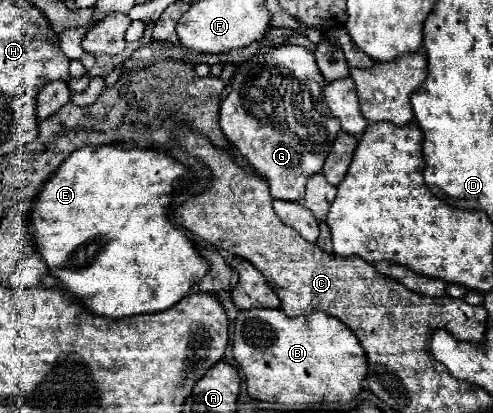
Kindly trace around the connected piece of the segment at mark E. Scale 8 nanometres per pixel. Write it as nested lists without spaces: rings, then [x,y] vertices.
[[[86,146],[80,148],[76,152],[72,152],[62,166],[54,172],[54,176],[44,184],[42,192],[36,198],[36,206],[32,210],[32,218],[30,218],[30,226],[34,230],[34,244],[38,254],[42,256],[42,260],[48,266],[48,272],[52,276],[58,278],[58,282],[66,288],[68,294],[72,294],[76,298],[76,302],[80,302],[86,310],[90,310],[96,316],[104,316],[104,318],[128,318],[128,316],[136,316],[136,314],[146,314],[146,312],[162,312],[170,306],[174,306],[176,302],[180,302],[190,288],[208,272],[208,262],[204,262],[200,258],[200,254],[194,250],[194,244],[178,230],[174,228],[168,218],[166,218],[166,208],[173,198],[173,183],[182,176],[186,168],[172,160],[170,156],[156,152],[156,150],[144,150],[144,148],[130,148],[130,150],[122,150],[120,146]]]

